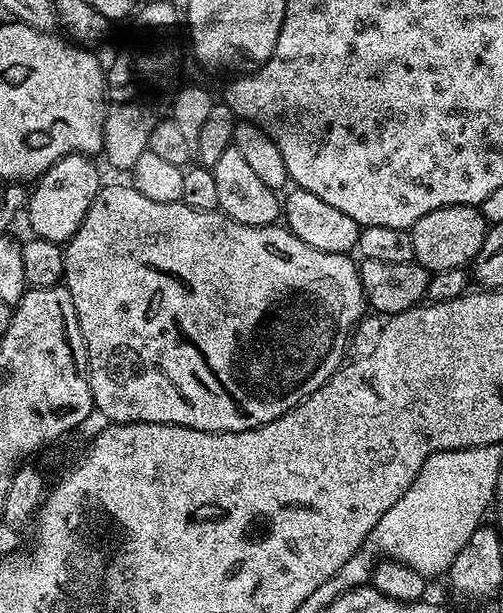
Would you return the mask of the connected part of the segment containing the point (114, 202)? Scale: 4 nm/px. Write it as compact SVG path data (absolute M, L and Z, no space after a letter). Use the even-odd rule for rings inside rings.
M124 183L124 185L105 184L100 188L98 195L94 195L94 199L90 203L90 211L86 211L86 219L82 219L82 227L78 227L76 234L66 242L63 251L64 280L62 284L64 288L70 291L70 295L74 299L74 307L78 315L78 327L82 331L84 345L88 348L88 382L92 392L92 403L98 413L108 417L104 419L112 423L145 421L146 423L158 423L159 425L181 425L198 431L206 431L207 433L241 433L247 429L256 429L259 425L270 423L281 417L286 411L294 409L299 401L304 401L314 391L318 391L318 387L325 385L335 375L337 369L345 360L344 348L348 345L348 332L359 323L360 316L363 315L364 309L366 310L360 271L357 262L355 260L352 262L353 258L349 254L318 251L314 247L310 247L310 243L302 243L302 239L298 239L298 235L294 235L288 228L281 227L279 224L267 225L266 227L250 227L246 223L238 223L234 219L230 219L225 213L219 211L214 213L194 211L190 207L186 207L183 201L154 203L154 199L146 199L146 195L138 195L138 191L128 183Z

